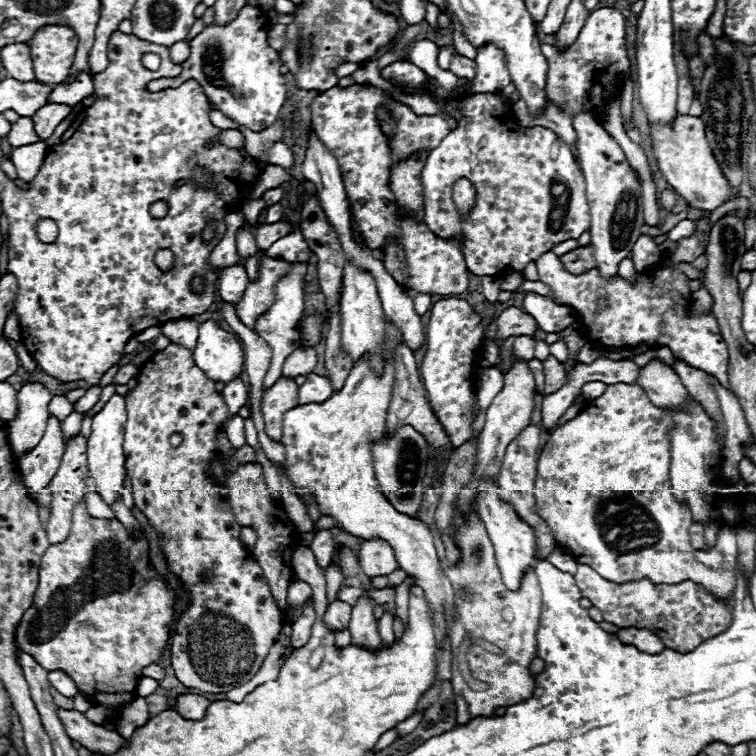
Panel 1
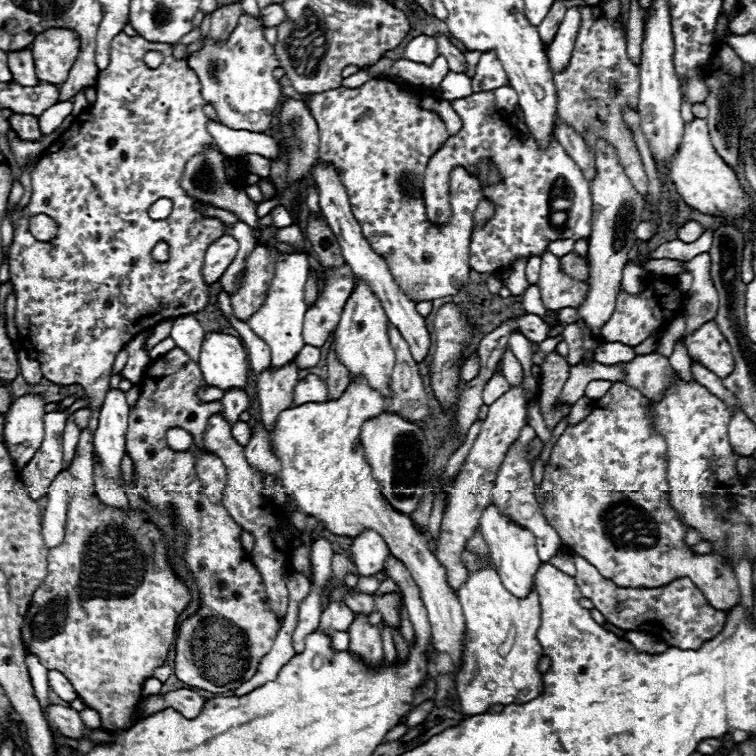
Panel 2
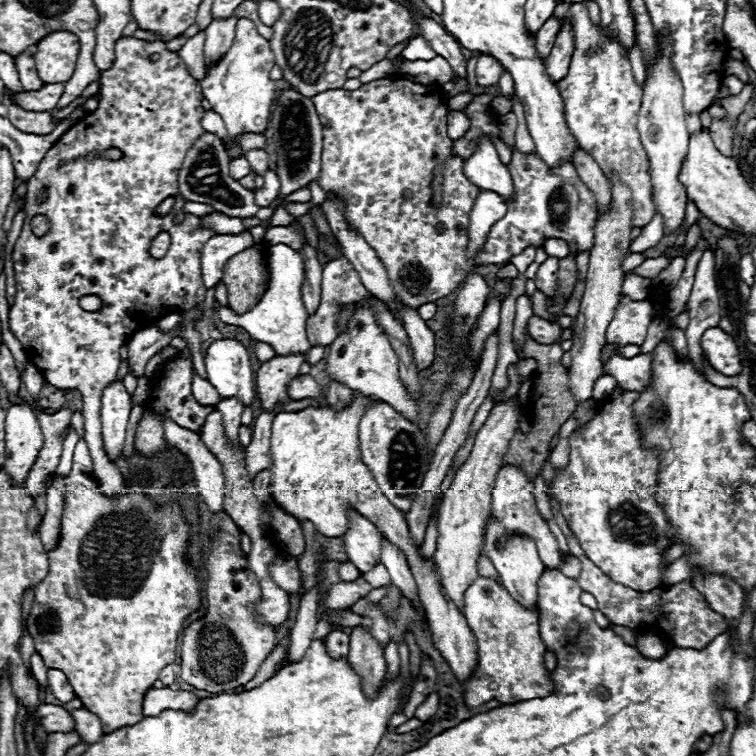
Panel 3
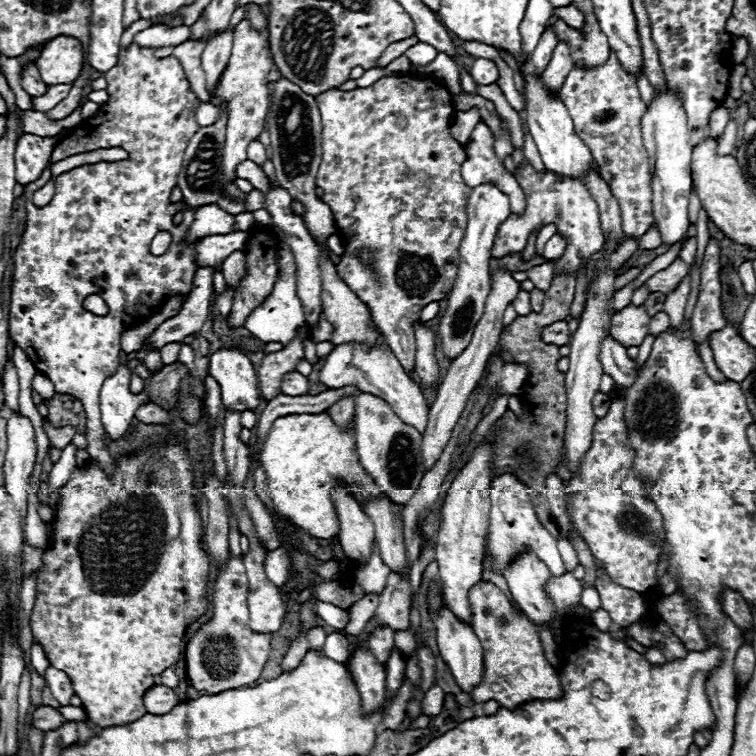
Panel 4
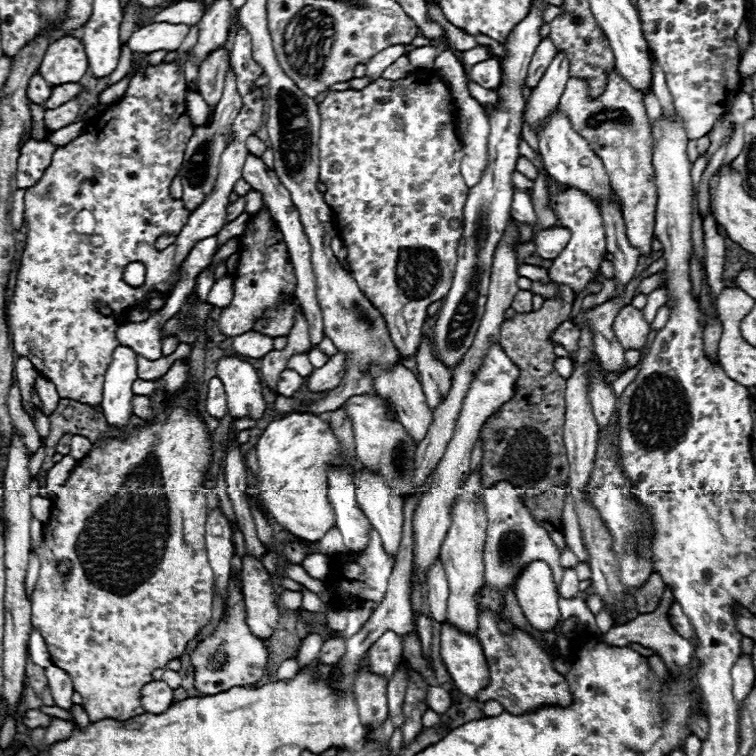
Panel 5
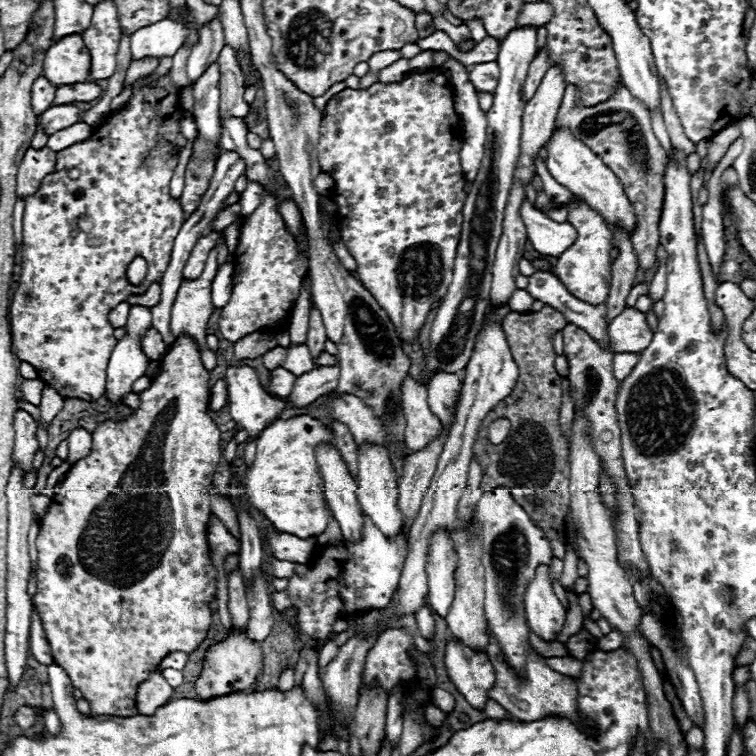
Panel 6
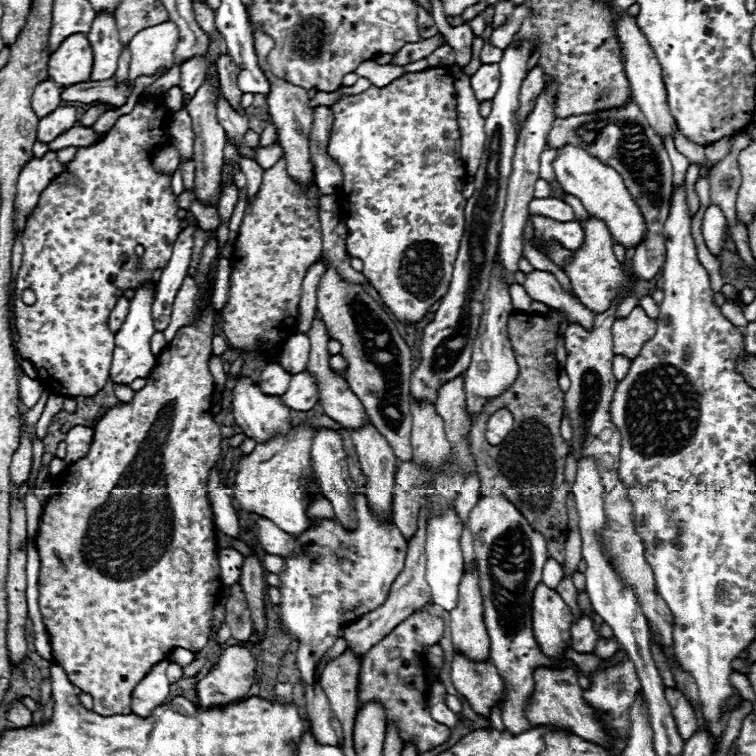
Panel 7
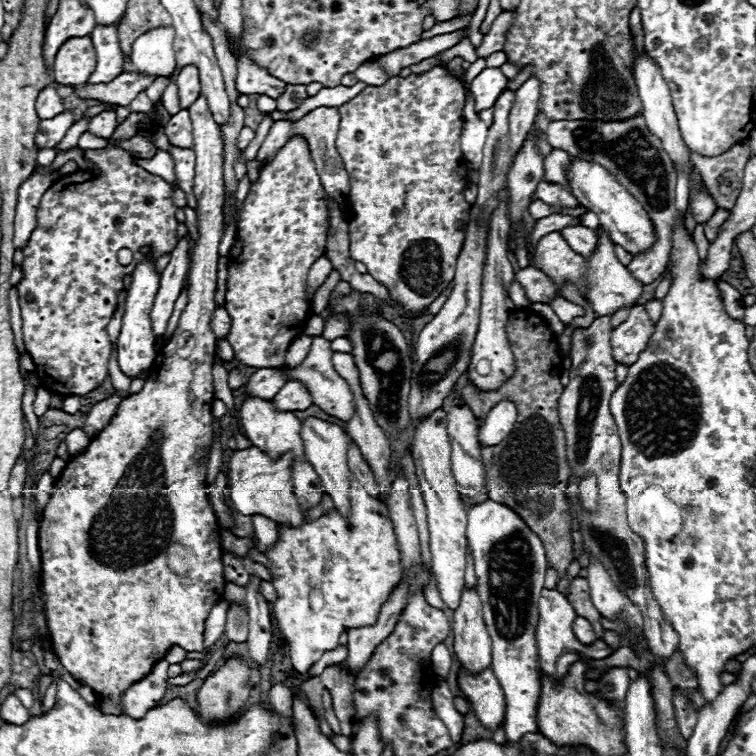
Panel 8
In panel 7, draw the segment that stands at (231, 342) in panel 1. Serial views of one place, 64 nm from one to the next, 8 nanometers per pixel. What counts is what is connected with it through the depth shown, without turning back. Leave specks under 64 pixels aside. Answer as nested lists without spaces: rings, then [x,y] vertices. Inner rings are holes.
[[[240,378],[232,390],[232,414],[236,424],[256,444],[268,442],[274,434],[288,434],[294,426],[290,408],[278,396],[266,396],[250,378]]]

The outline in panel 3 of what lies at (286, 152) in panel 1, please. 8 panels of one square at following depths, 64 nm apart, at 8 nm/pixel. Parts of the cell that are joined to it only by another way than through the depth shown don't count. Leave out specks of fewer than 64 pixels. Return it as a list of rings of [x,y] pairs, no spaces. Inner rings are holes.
[[[204,110],[204,116],[202,116],[200,124],[202,124],[204,130],[208,130],[208,132],[216,132],[216,134],[224,140],[224,144],[228,142],[228,134],[226,134],[224,122],[222,122],[222,118],[220,118],[218,112],[214,112],[214,110]],[[244,134],[240,138],[240,146],[244,152],[248,152],[252,148],[264,148],[264,136],[262,134]]]

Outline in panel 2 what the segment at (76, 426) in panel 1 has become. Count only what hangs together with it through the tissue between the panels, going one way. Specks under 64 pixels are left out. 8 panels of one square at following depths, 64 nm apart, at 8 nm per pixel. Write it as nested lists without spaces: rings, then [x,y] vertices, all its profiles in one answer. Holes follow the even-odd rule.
[[[70,416],[64,428],[64,460],[62,460],[62,468],[68,468],[76,450],[76,442],[80,436],[80,428],[74,424],[74,418]]]

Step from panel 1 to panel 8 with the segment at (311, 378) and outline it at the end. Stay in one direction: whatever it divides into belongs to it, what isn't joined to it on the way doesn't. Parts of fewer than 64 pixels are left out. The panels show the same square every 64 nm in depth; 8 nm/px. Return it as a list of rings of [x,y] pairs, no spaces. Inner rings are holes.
[[[260,368],[248,378],[248,382],[242,388],[246,394],[252,394],[264,400],[272,400],[284,384],[286,380],[280,376],[278,368]]]

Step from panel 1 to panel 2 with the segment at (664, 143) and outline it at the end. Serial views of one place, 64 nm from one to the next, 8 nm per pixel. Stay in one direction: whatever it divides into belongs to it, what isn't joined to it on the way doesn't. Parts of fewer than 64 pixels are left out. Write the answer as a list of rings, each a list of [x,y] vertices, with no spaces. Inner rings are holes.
[[[696,118],[694,122],[684,126],[684,140],[676,158],[672,160],[670,178],[682,200],[702,214],[724,218],[726,222],[736,222],[738,218],[754,216],[754,200],[740,186],[736,172],[716,154],[708,136],[706,120]]]

